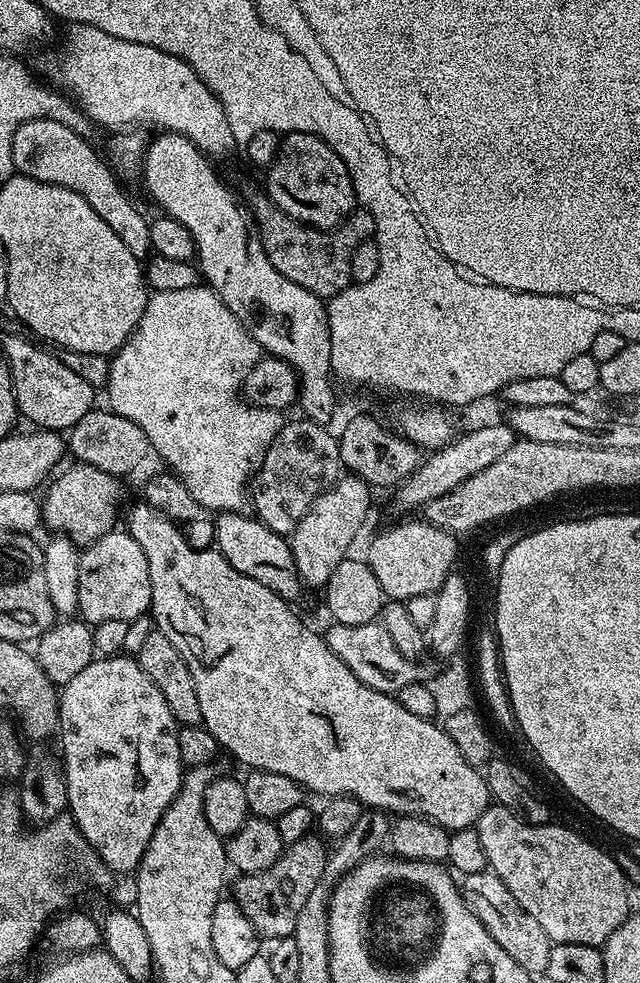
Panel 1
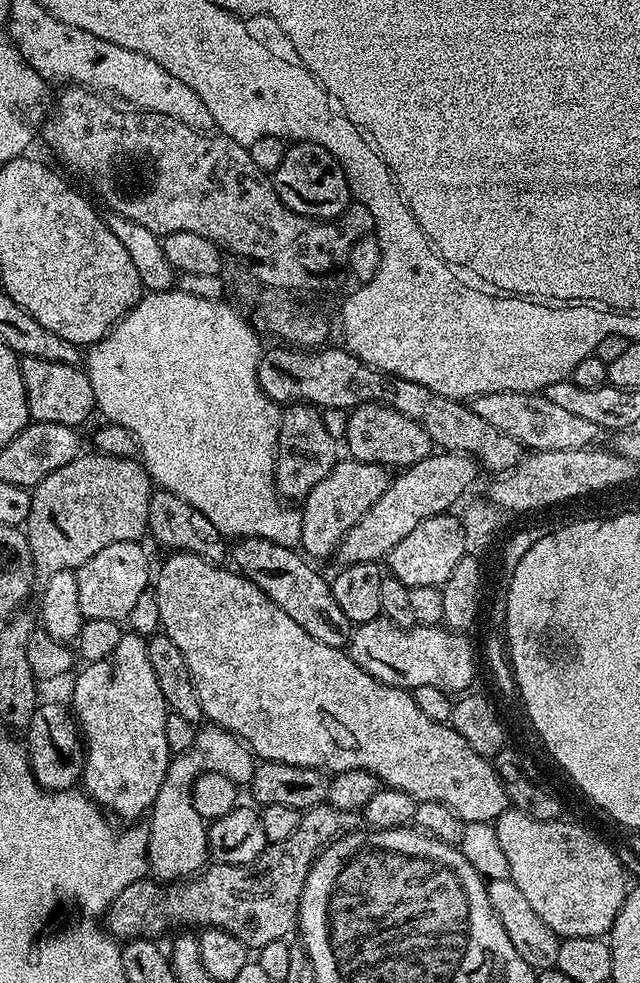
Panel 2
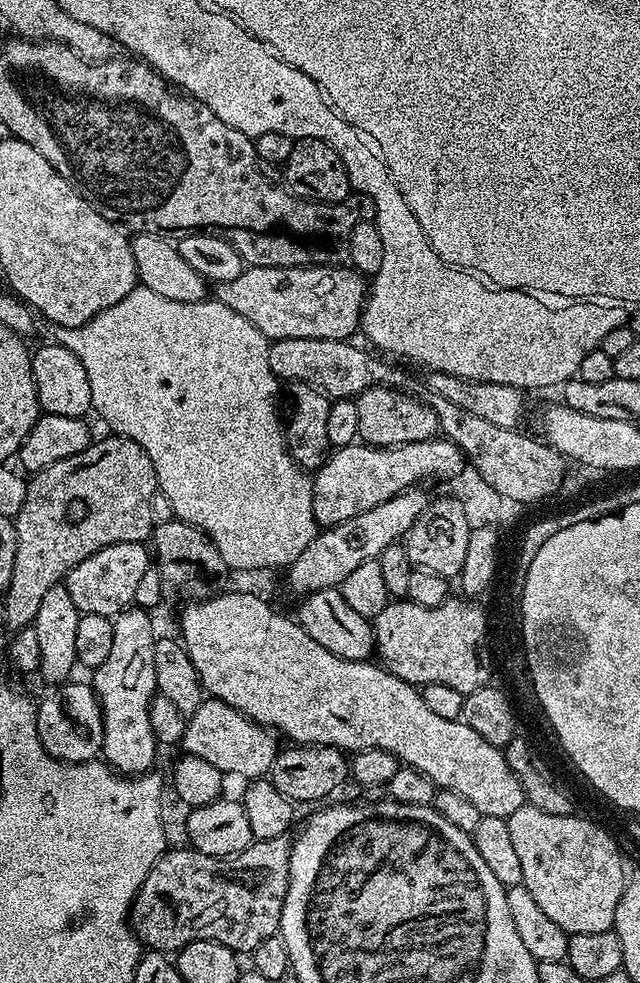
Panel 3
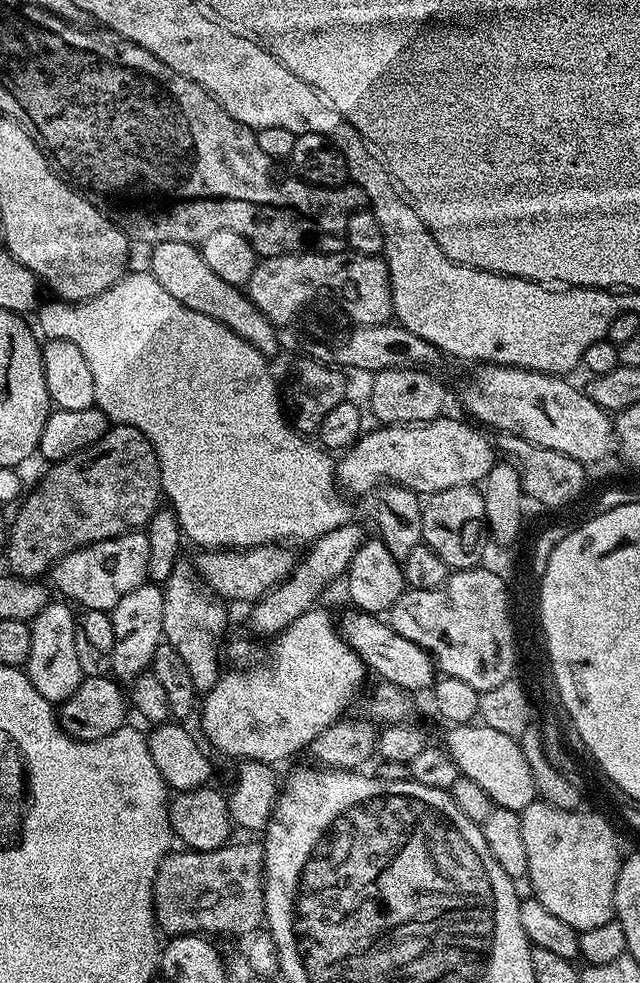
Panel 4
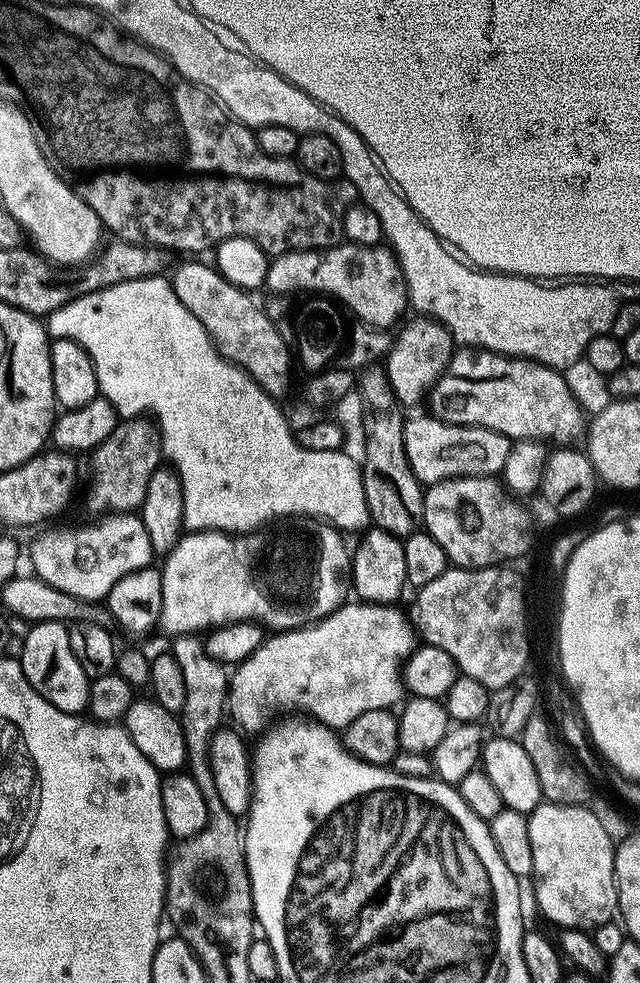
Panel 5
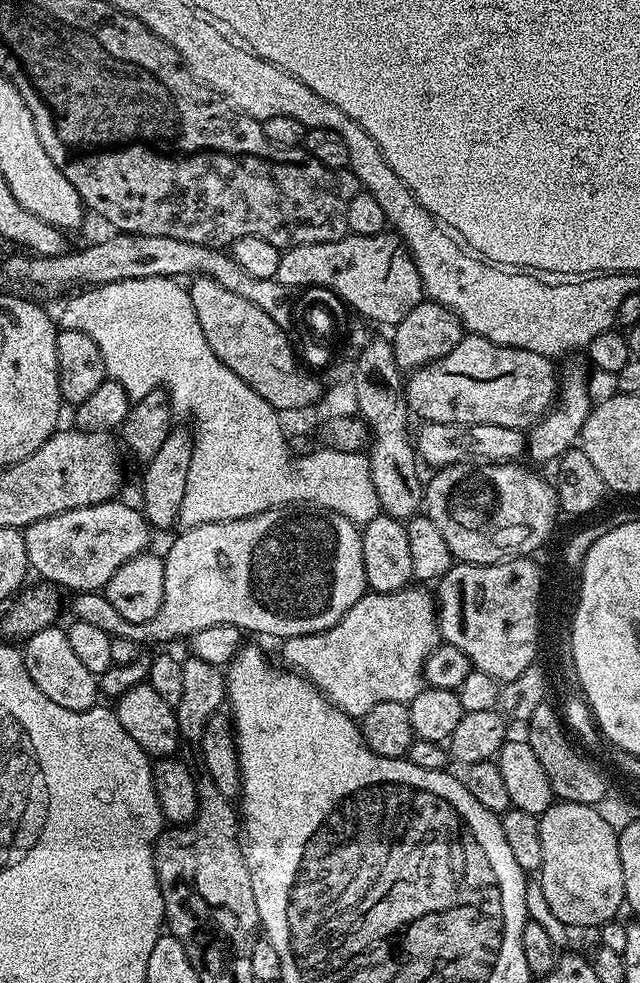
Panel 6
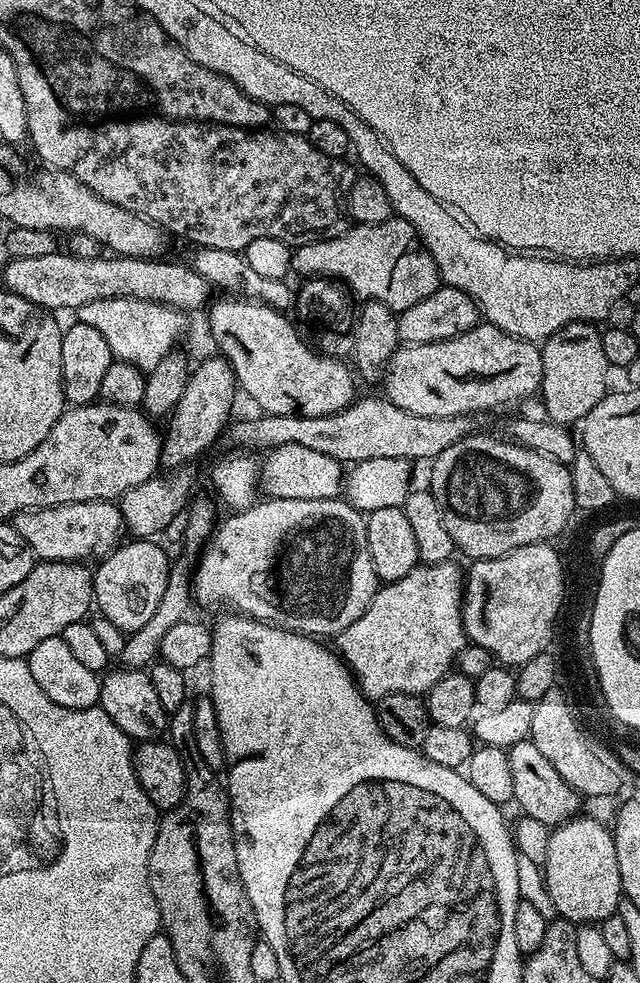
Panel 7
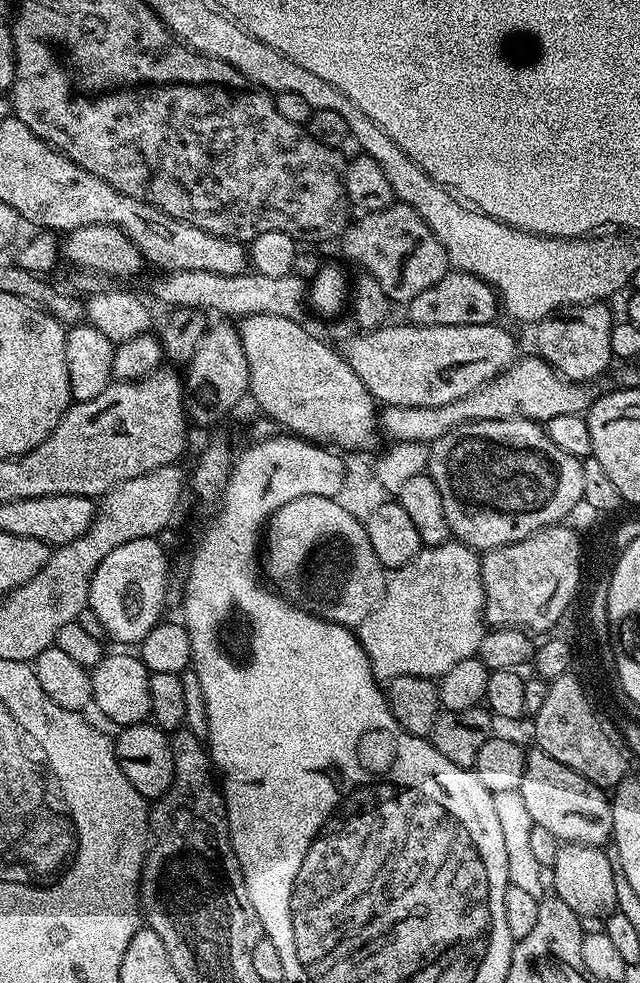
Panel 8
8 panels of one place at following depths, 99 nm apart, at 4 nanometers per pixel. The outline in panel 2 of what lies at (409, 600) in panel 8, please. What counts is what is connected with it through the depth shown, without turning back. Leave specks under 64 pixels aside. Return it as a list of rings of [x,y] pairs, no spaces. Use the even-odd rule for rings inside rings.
[[[219,726],[201,727],[196,733],[190,750],[177,752],[169,759],[166,778],[162,778],[162,786],[158,786],[158,798],[154,798],[150,809],[152,821],[146,824],[148,829],[148,867],[151,875],[160,882],[183,881],[204,871],[209,863],[208,854],[208,824],[194,810],[194,798],[192,797],[192,784],[207,772],[214,774],[226,774],[238,786],[251,785],[252,775],[256,769],[257,761],[254,759],[252,749],[244,743],[240,737],[225,728]]]

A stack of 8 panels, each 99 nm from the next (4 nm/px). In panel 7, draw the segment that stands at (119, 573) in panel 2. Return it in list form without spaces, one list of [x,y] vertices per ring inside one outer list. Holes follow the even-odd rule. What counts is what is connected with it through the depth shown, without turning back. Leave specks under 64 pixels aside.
[[[110,500],[70,502],[53,508],[31,508],[28,512],[19,512],[17,516],[12,517],[10,523],[16,529],[16,533],[28,543],[28,549],[31,550],[37,561],[52,561],[54,563],[88,562],[91,556],[103,558],[121,543],[122,537],[120,535],[125,535],[126,532],[119,503]]]

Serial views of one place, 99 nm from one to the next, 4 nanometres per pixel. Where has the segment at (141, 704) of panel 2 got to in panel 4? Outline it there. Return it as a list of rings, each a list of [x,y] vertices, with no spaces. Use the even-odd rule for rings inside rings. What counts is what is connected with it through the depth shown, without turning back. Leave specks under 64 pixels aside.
[[[145,582],[139,584],[130,594],[126,594],[110,613],[114,626],[114,650],[112,651],[111,675],[120,682],[131,682],[149,671],[154,650],[162,642],[164,623],[164,589],[159,584]]]

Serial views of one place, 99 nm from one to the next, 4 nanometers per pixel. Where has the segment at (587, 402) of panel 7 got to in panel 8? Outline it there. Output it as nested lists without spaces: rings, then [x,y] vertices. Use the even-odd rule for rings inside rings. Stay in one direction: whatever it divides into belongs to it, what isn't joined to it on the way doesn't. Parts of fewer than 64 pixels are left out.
[[[604,302],[573,304],[547,316],[535,325],[536,348],[540,357],[555,368],[565,380],[593,382],[603,374],[614,357],[610,350],[610,330],[614,315]]]

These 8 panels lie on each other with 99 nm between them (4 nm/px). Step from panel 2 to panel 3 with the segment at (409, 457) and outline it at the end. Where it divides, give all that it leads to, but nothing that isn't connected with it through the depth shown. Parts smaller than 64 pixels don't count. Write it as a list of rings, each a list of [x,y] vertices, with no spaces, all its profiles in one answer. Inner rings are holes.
[[[379,384],[374,386],[370,390],[366,390],[361,396],[355,397],[356,405],[358,406],[358,430],[360,431],[359,439],[366,444],[372,444],[375,448],[393,448],[394,446],[402,446],[403,444],[409,444],[410,442],[426,442],[427,440],[437,439],[440,432],[440,423],[436,417],[436,411],[432,409],[423,399],[419,400],[419,395],[410,392],[401,392],[399,388],[387,388]]]

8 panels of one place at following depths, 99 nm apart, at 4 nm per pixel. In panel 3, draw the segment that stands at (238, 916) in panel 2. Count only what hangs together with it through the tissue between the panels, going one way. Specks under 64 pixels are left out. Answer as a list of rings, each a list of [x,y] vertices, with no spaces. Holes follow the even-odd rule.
[[[282,834],[274,839],[255,840],[246,850],[236,853],[235,856],[229,858],[214,857],[212,855],[202,854],[193,848],[183,847],[178,850],[174,850],[174,848],[167,849],[156,860],[150,870],[150,874],[146,876],[146,880],[139,887],[139,892],[135,896],[135,901],[132,903],[132,908],[129,912],[129,923],[145,947],[148,947],[151,951],[174,954],[186,947],[190,942],[206,940],[217,941],[220,945],[226,946],[237,954],[243,954],[243,952],[244,954],[250,954],[266,938],[277,935],[281,922],[282,902],[285,901],[286,890],[289,888],[289,860],[290,854],[292,853],[292,840],[289,835]]]

